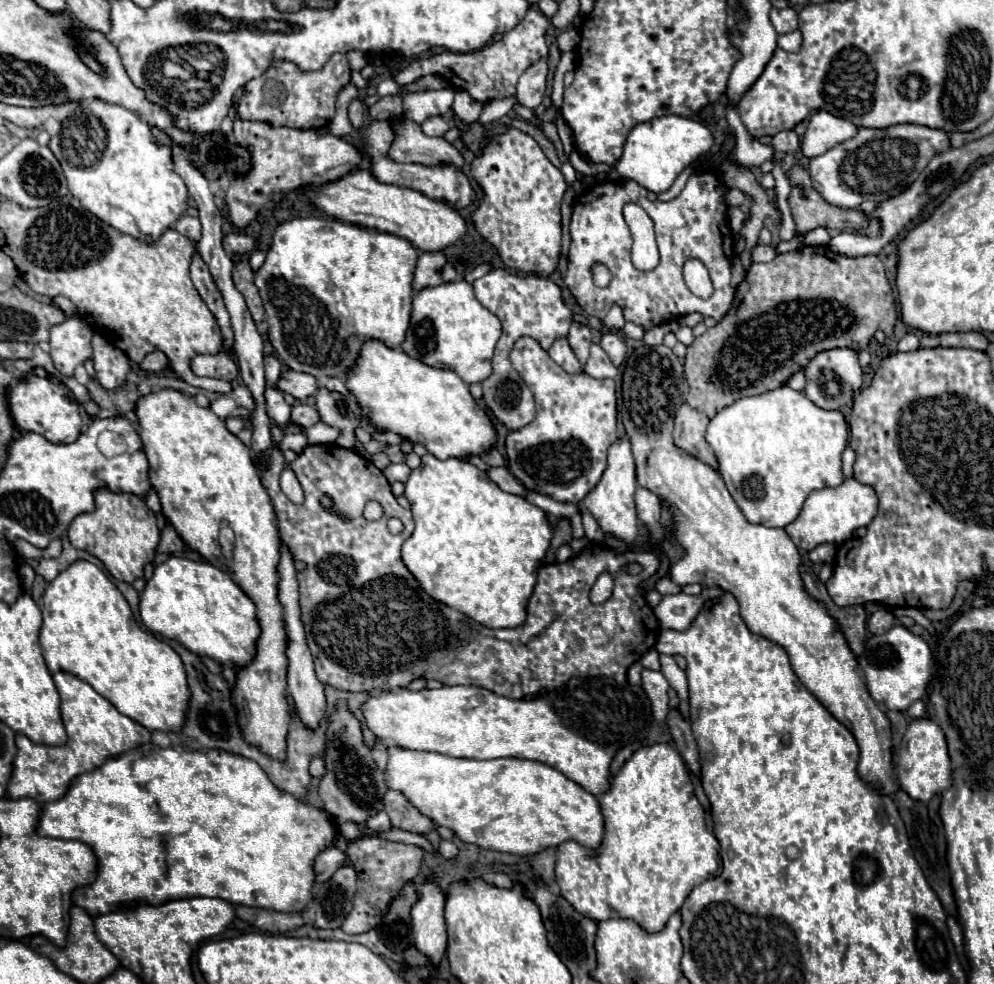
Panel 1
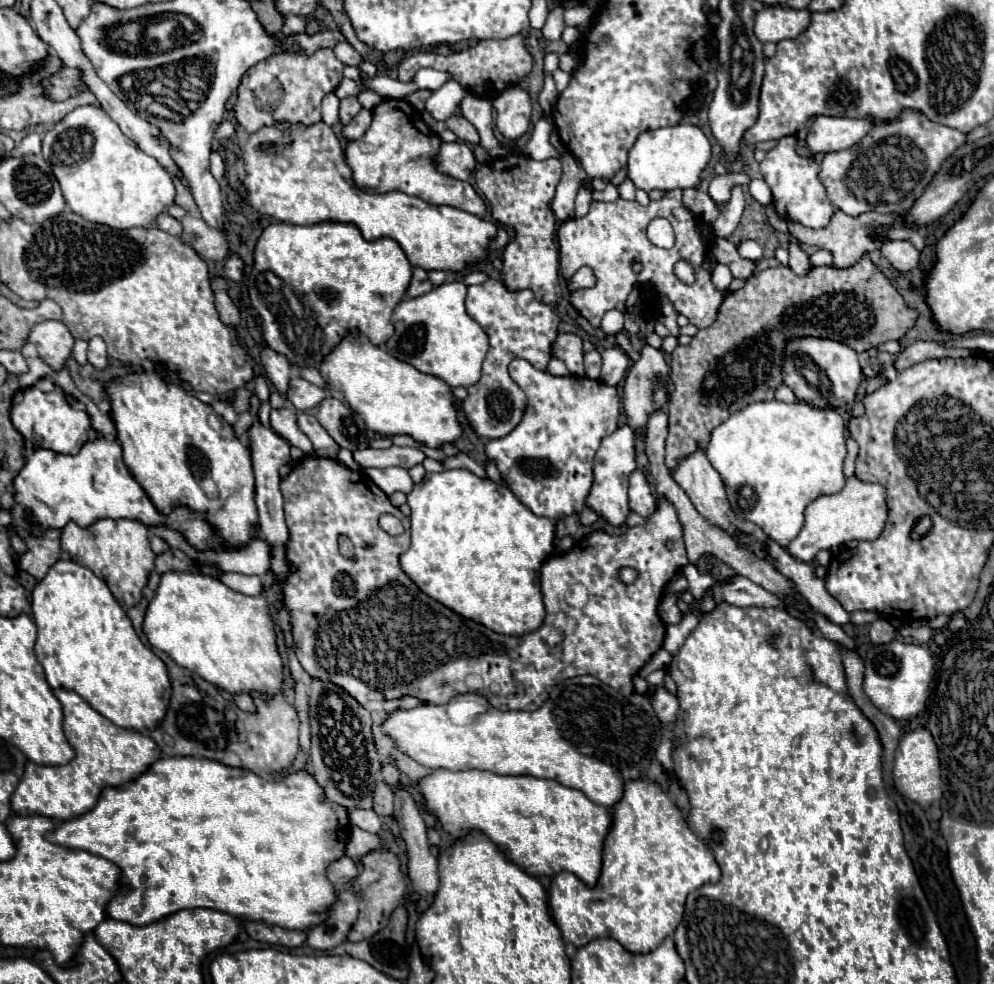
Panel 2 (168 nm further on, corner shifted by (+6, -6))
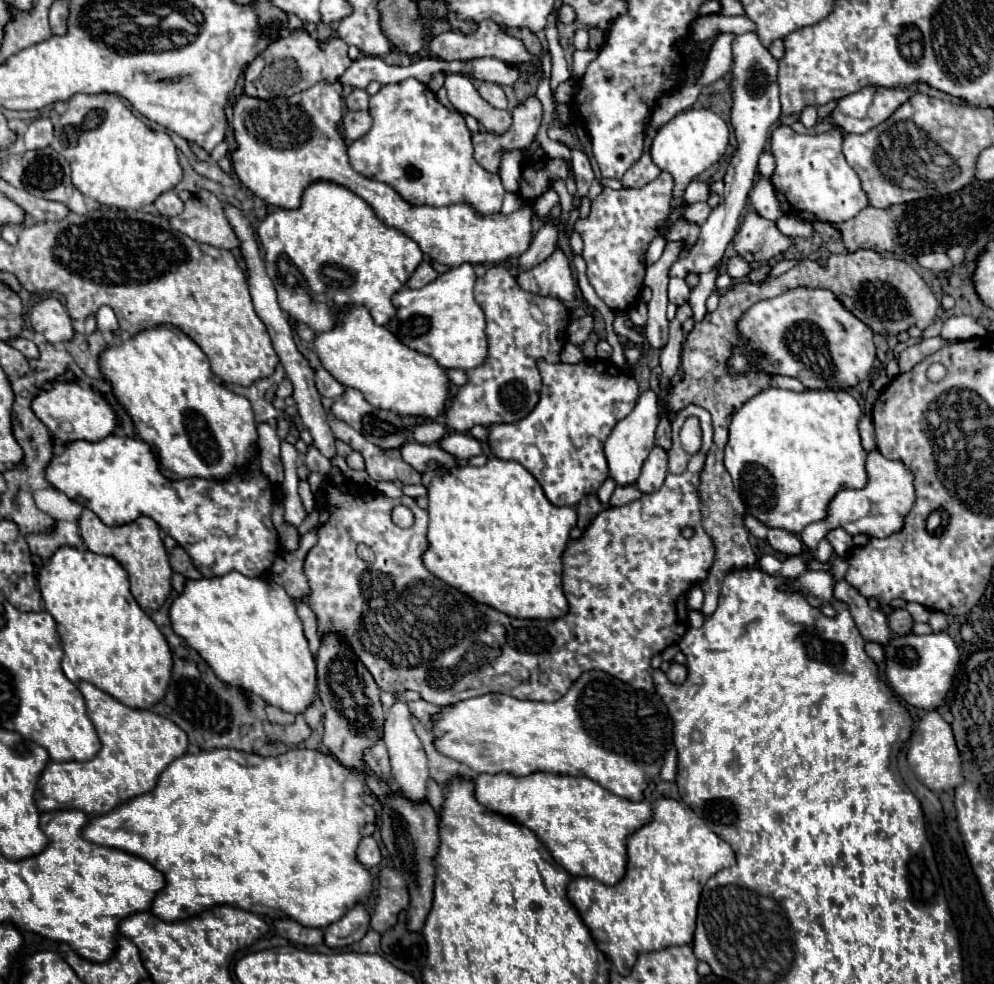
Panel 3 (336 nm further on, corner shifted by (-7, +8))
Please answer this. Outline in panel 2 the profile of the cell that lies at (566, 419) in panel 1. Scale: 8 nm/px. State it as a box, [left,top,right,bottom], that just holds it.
[484,359,620,519]

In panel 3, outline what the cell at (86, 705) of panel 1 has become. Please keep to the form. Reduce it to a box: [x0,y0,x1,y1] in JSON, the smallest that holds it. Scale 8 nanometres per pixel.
[35,681,187,817]

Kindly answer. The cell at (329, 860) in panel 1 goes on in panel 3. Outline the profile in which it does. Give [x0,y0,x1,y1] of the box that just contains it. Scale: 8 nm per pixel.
[357,837,381,869]

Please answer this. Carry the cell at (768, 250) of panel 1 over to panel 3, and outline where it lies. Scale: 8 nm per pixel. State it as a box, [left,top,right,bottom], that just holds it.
[727,255,751,279]

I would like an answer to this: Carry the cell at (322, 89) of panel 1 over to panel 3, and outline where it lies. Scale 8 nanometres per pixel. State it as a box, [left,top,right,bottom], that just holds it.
[245,29,351,99]

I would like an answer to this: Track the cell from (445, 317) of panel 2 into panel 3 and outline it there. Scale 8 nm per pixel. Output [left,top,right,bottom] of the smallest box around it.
[387,263,489,371]

